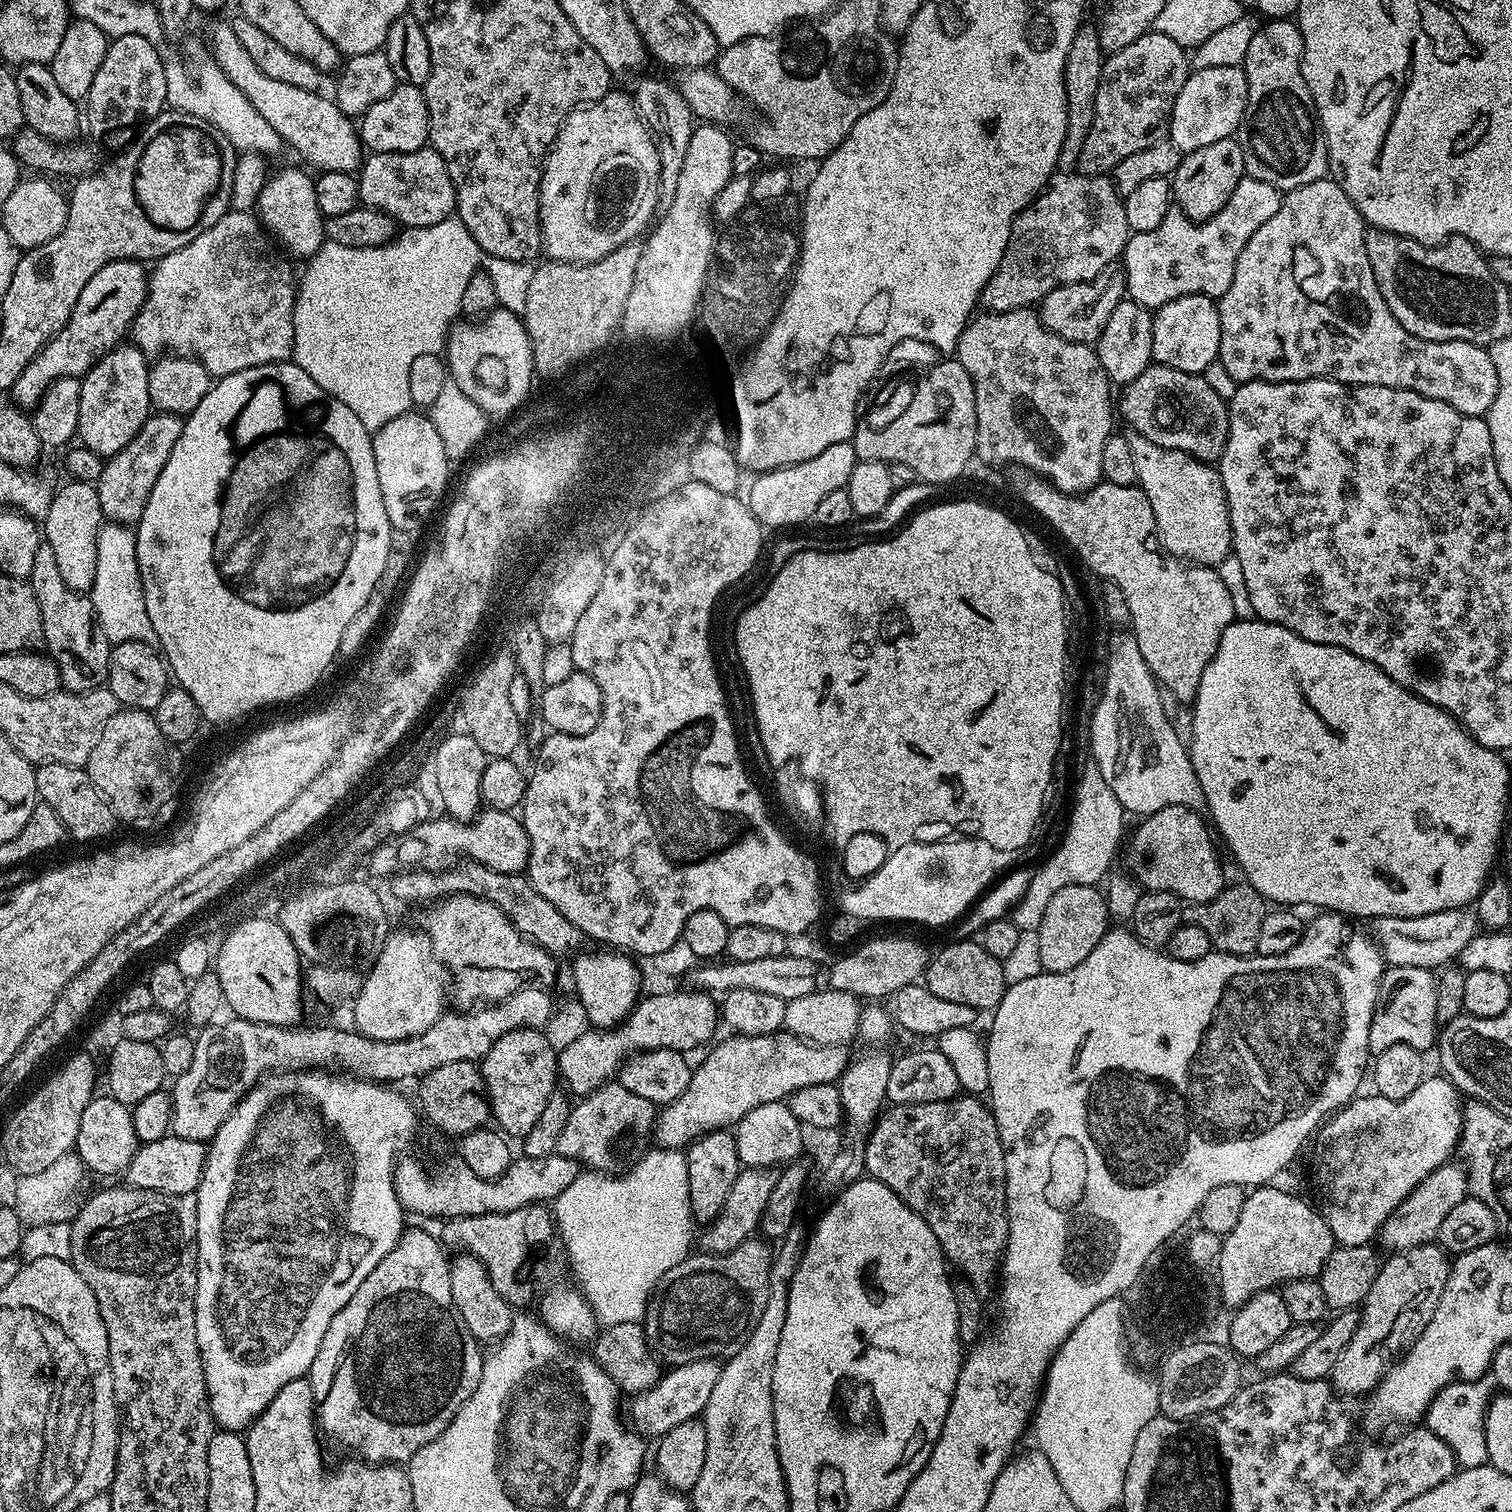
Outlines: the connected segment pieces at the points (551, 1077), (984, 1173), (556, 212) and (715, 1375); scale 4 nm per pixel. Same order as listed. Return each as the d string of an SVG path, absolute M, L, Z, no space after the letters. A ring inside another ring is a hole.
M519 1028L502 1034L484 1055L479 1070L488 1091L490 1116L501 1133L522 1138L542 1115L546 1102L558 1088L558 1052L539 1028Z
M961 1094L953 1100L889 1107L873 1124L864 1144L864 1171L871 1179L890 1186L890 1190L894 1190L894 1194L934 1230L945 1261L955 1271L957 1268L963 1279L977 1290L985 1290L991 1284L993 1287L1008 1244L1006 1146L998 1134L998 1122L992 1109L985 1101L983 1104L972 1096Z
M609 90L600 100L570 113L548 151L540 179L540 233L548 260L558 260L562 264L592 264L623 244L633 243L636 235L648 223L653 223L656 204L661 203L656 141L641 118L635 99L629 93L627 96L616 91Z
M719 1359L677 1364L669 1367L653 1388L633 1395L632 1420L637 1424L635 1427L639 1435L644 1438L659 1438L674 1430L674 1426L679 1426L681 1422L697 1419L703 1413L706 1402L710 1402L710 1394L718 1383L721 1367Z

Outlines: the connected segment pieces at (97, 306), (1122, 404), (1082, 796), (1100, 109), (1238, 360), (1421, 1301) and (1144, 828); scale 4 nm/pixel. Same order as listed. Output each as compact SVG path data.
M116 260L102 266L90 282L78 294L78 302L62 330L41 348L36 357L18 374L18 380L10 389L15 407L23 410L35 409L48 387L60 376L82 378L109 350L117 347L120 340L129 335L134 318L144 304L148 294L149 273L145 265L135 260Z
M1152 363L1142 370L1134 382L1123 385L1124 397L1119 397L1118 412L1124 415L1124 420L1131 431L1150 438L1150 442L1161 444L1164 448L1176 448L1179 452L1189 452L1194 458L1205 462L1219 461L1222 450L1226 450L1228 437L1228 405L1214 389L1206 382L1203 375L1195 372L1174 370L1165 364Z
M1087 762L1080 774L1060 848L1039 869L1033 871L1027 892L1011 913L1010 918L1021 932L1035 932L1041 925L1047 903L1063 886L1097 885L1107 872L1120 844L1126 811L1106 783L1096 762Z
M1149 30L1103 61L1098 98L1094 102L1094 122L1090 134L1086 134L1086 142L1082 142L1082 154L1076 163L1079 175L1111 174L1122 158L1165 139L1174 98L1178 98L1178 90L1182 90L1190 71L1189 57L1173 38Z
M1331 178L1315 180L1306 186L1291 189L1281 199L1278 214L1274 214L1274 218L1270 218L1266 226L1254 230L1254 238L1250 238L1250 242L1242 246L1242 254L1238 254L1238 262L1234 266L1234 282L1230 282L1230 290L1226 290L1226 294L1218 297L1222 326L1219 364L1226 366L1226 374L1230 374L1230 378L1234 378L1237 382L1268 380L1271 384L1281 384L1291 380L1337 380L1353 386L1365 384L1405 388L1426 398L1446 402L1454 406L1454 410L1467 416L1487 417L1490 406L1494 406L1494 394L1498 394L1498 370L1494 370L1494 362L1490 358L1488 348L1465 340L1423 340L1410 334L1410 330L1406 330L1406 326L1402 326L1402 322L1394 318L1390 306L1386 306L1386 298L1382 298L1382 290L1374 278L1374 270L1366 254L1365 231L1366 225L1360 217L1360 211L1354 206L1354 202L1350 202L1350 198L1346 198L1342 186L1335 180Z
M1433 1242L1414 1246L1410 1250L1392 1252L1389 1257L1389 1260L1387 1257L1381 1263L1374 1278L1374 1286L1370 1286L1370 1294L1366 1294L1364 1299L1358 1330L1354 1330L1354 1338L1346 1342L1346 1350L1342 1350L1342 1355L1338 1358L1330 1377L1332 1387L1345 1398L1360 1395L1363 1397L1371 1393L1397 1357L1411 1348L1413 1342L1422 1334L1422 1330L1426 1330L1430 1318L1434 1318L1434 1310L1438 1310L1438 1298L1442 1298L1442 1290L1450 1267L1450 1256L1439 1244Z
M1186 805L1166 806L1156 813L1145 815L1139 822L1141 824L1128 848L1128 864L1141 889L1169 892L1188 904L1210 902L1224 889L1226 879L1220 856L1216 853L1217 841L1209 821L1201 813Z

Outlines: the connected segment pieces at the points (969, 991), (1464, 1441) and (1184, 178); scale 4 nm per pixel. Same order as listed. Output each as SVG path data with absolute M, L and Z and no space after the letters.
M975 939L960 940L957 944L948 944L940 953L933 955L928 961L926 969L926 985L939 998L945 999L946 1002L958 1002L959 1005L972 1006L979 1010L994 1010L1002 1002L1004 997L1004 989L1006 983L1003 976L1003 963L994 958L990 954L986 954L986 950L982 950L982 946L976 944Z
M1485 1374L1470 1382L1448 1384L1430 1402L1426 1413L1426 1427L1438 1438L1442 1438L1446 1446L1450 1446L1460 1468L1473 1468L1489 1463L1484 1416L1496 1391L1496 1379L1490 1374Z
M1229 138L1222 142L1214 142L1210 146L1202 146L1202 150L1187 153L1181 159L1178 170L1170 177L1175 207L1185 212L1189 220L1208 220L1214 214L1218 214L1218 210L1222 210L1226 202L1230 202L1234 186L1238 186L1238 182L1244 179L1245 175L1239 139Z

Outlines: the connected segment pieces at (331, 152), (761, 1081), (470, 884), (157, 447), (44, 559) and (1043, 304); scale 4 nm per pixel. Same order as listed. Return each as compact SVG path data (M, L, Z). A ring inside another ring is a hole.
M231 23L216 24L212 28L211 59L224 71L226 78L246 94L250 106L270 122L270 126L308 164L313 164L320 172L342 170L355 173L362 163L360 134L353 117L347 116L335 99L320 96L319 91L307 92L287 82L277 82L254 66L254 58L242 50L242 42L234 34Z
M787 1030L757 1036L732 1034L727 1038L707 1049L708 1057L693 1067L686 1090L657 1111L655 1147L687 1149L692 1141L707 1132L731 1129L754 1106L783 1101L802 1086L836 1084L850 1063L845 1045L812 1044Z
M460 862L447 870L426 872L423 870L400 870L396 877L389 882L388 888L400 900L409 900L412 904L420 904L423 900L435 902L446 896L477 896L486 902L494 902L510 918L512 925L538 946L552 953L557 958L563 958L567 952L576 954L581 951L580 943L585 943L586 937L574 925L566 922L538 890L534 890L527 875L518 872L499 872L490 870L485 864Z
M156 412L149 415L148 421L140 427L140 433L126 447L118 450L118 454L107 457L100 479L94 485L101 509L111 523L123 526L140 523L150 490L154 490L154 482L158 482L158 474L162 474L162 466L166 466L170 450L174 450L178 438L182 438L183 429L184 420L181 417L169 412Z
M45 542L38 546L34 566L26 579L34 590L34 598L38 598L38 610L42 610L43 643L48 644L47 655L58 666L61 685L70 692L101 687L108 679L112 645L98 626L91 595L75 592L66 586L58 570L57 559Z
M1123 267L1103 268L1093 280L1063 284L1050 290L1038 305L1040 320L1051 332L1070 342L1095 345L1102 330L1106 330L1106 322L1110 322L1110 314L1114 314L1114 306L1118 306L1125 296Z

